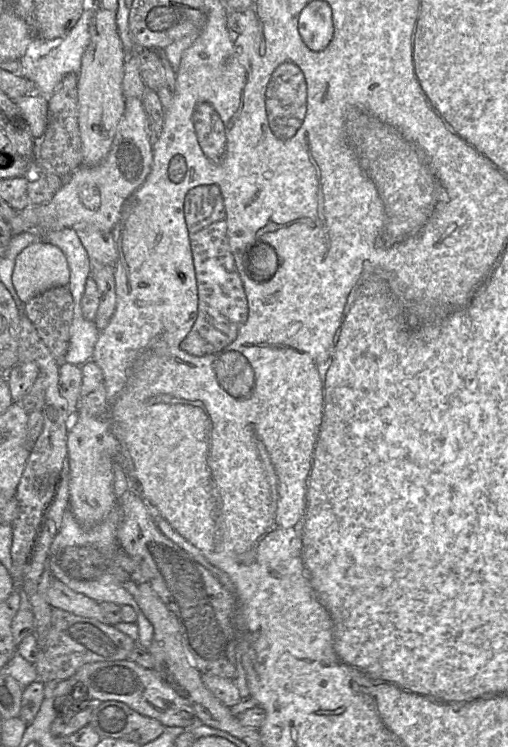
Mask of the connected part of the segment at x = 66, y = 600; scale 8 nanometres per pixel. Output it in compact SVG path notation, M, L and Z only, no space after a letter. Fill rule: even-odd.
M54 577L47 589L47 598L52 608L106 623L99 603L81 593L74 592Z

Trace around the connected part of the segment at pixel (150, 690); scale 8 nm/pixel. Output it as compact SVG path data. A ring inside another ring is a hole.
M126 660L87 663L74 674L77 681L70 693L86 693L91 700L119 701L136 712L160 721L165 727L190 728L203 724L192 706L168 685L153 669Z

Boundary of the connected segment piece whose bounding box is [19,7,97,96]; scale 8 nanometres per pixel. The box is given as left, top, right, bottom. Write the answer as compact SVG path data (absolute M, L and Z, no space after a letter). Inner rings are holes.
M96 8L84 9L74 27L61 39L45 40L38 37L32 39L26 53L19 61L21 76L34 84L38 94L51 96L65 75L79 73L82 56L90 42L90 27Z

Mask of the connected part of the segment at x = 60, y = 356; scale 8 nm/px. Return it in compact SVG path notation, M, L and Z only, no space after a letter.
M68 286L53 287L33 297L25 303L24 314L58 364L65 363L74 315L73 297Z

